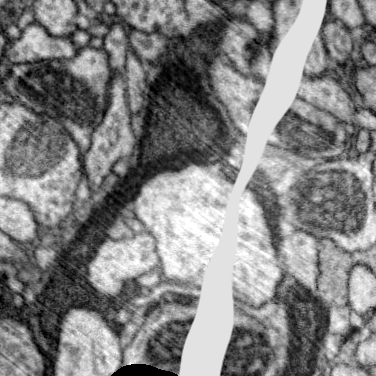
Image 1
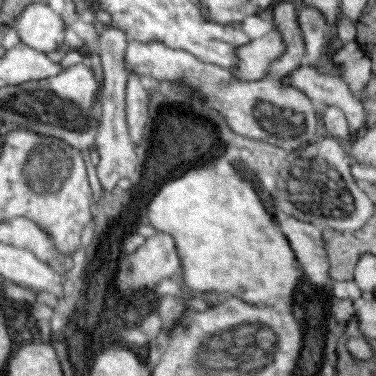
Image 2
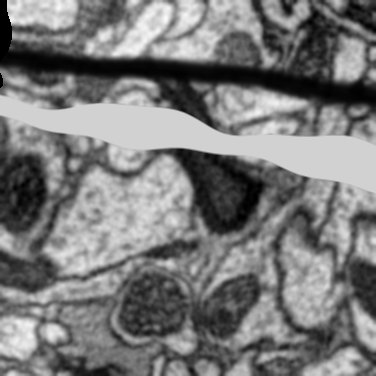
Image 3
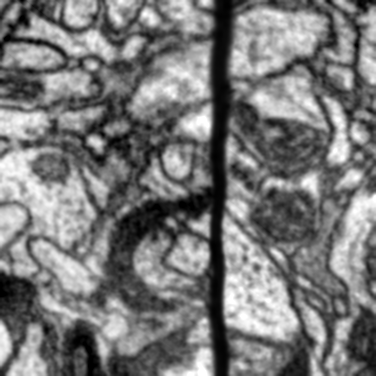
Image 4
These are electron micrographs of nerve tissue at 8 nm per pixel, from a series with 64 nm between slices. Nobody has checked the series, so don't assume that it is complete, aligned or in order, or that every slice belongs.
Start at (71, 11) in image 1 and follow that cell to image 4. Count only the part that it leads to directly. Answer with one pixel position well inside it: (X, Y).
(80, 5)

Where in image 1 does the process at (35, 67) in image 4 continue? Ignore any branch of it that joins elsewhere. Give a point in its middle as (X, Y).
(34, 44)

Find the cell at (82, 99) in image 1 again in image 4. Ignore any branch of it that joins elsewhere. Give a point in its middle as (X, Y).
(26, 90)

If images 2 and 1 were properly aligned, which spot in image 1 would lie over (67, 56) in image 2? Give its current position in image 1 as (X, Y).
(75, 39)

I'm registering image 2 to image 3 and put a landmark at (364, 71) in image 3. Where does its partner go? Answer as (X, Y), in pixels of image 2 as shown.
(11, 51)

